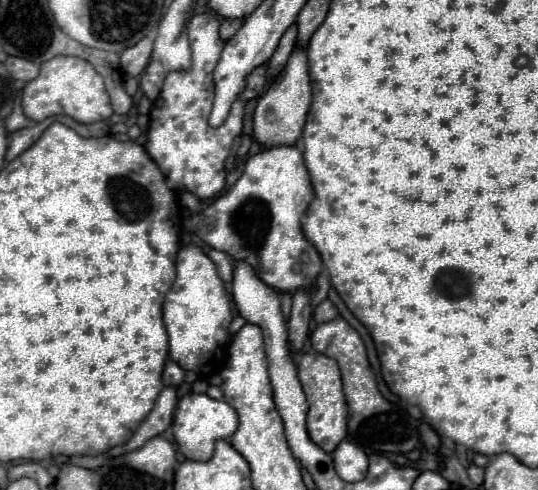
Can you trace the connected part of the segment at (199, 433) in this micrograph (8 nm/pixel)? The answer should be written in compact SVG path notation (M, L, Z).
M185 394L175 410L173 434L177 448L189 460L209 460L213 456L215 442L221 438L231 438L237 428L237 412L225 402L209 398L207 394Z

